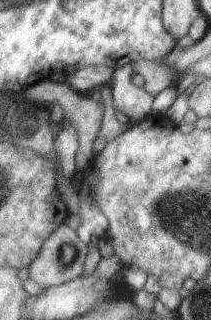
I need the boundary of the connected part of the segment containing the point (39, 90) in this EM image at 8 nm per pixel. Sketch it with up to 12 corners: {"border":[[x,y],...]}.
{"border":[[48,78],[22,90],[25,100],[63,108],[75,126],[76,168],[93,164],[103,101]]}

